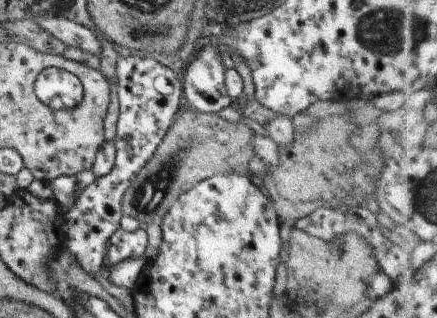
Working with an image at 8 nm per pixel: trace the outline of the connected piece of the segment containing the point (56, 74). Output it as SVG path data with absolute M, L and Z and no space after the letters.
M48 66L39 73L35 82L37 97L53 111L71 111L84 96L84 89L79 77L70 71Z

